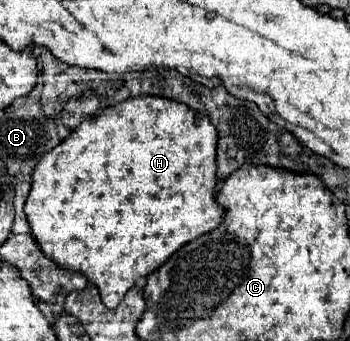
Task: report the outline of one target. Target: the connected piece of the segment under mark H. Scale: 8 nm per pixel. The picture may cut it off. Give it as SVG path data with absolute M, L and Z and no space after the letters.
M139 96L139 98L129 98L127 102L121 102L113 108L101 110L95 118L87 118L85 122L81 122L69 134L69 138L65 138L59 146L49 150L37 162L37 166L33 170L31 192L25 202L25 216L27 216L29 228L31 228L31 236L35 238L41 252L47 258L51 258L57 266L63 266L69 272L81 272L85 278L89 278L97 286L103 304L109 310L115 310L119 306L119 302L123 300L125 292L139 282L137 278L149 276L159 266L163 266L175 250L179 250L187 242L215 230L215 226L219 226L223 222L223 208L215 202L215 196L213 196L215 184L217 184L215 150L217 150L217 142L215 142L215 128L211 126L211 122L207 122L207 118L199 118L199 114L195 114L193 110L187 110L187 106L183 106L181 102L159 98L159 96Z

